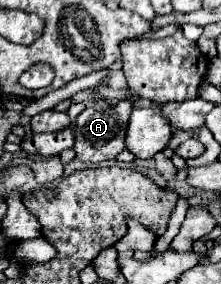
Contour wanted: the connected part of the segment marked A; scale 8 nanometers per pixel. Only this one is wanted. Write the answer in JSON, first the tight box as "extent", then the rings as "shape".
{"extent":[74,101,132,165],"shape":[[[94,101],[86,107],[74,125],[74,151],[76,159],[90,165],[100,165],[104,161],[116,159],[124,149],[124,135],[128,133],[128,117],[132,115],[132,105],[128,101],[118,101],[116,105],[104,105],[104,101]]]}

